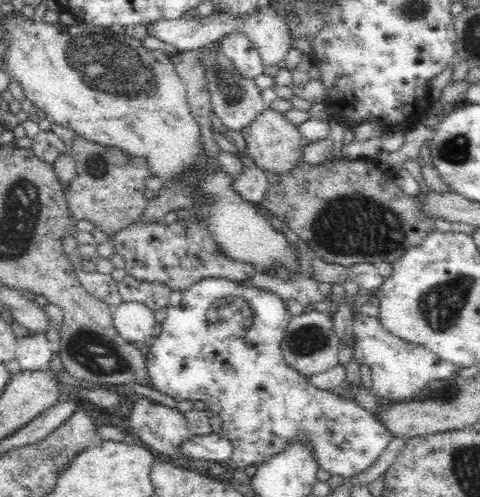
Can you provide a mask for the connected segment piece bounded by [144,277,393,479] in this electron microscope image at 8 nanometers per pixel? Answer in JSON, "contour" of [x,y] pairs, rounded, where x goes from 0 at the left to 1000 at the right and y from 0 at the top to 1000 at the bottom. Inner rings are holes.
{"contour":[[[438,557],[415,563],[410,569],[398,571],[381,590],[377,612],[363,618],[350,618],[350,636],[338,652],[338,668],[333,676],[315,682],[315,686],[300,698],[304,720],[304,751],[313,759],[313,771],[321,785],[329,785],[338,793],[350,793],[367,807],[375,805],[421,805],[431,823],[442,825],[446,833],[456,833],[463,847],[460,861],[465,869],[460,877],[471,877],[479,885],[485,899],[485,913],[467,932],[473,942],[510,944],[515,938],[540,936],[552,926],[558,926],[571,913],[592,909],[592,901],[600,901],[600,893],[608,889],[631,889],[652,903],[654,924],[663,928],[663,942],[679,946],[690,956],[715,958],[727,964],[731,958],[758,950],[763,942],[779,934],[788,926],[788,918],[796,915],[804,901],[815,893],[819,879],[806,861],[783,841],[775,831],[769,831],[760,821],[754,821],[744,807],[733,801],[721,805],[704,793],[658,781],[638,767],[638,759],[617,748],[606,740],[590,720],[585,708],[585,690],[592,668],[608,640],[592,604],[577,596],[573,588],[554,586],[527,575],[517,575],[508,567],[485,565],[463,557]]]}

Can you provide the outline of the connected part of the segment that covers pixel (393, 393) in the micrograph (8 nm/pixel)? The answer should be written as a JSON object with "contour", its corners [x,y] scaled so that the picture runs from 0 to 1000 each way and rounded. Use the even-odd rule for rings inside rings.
{"contour":[[[752,630],[735,636],[742,692],[733,726],[763,734],[775,746],[775,783],[788,801],[808,801],[817,809],[852,803],[904,765],[929,765],[958,753],[963,740],[917,722],[915,716],[896,710],[896,704],[813,674],[788,640]]]}

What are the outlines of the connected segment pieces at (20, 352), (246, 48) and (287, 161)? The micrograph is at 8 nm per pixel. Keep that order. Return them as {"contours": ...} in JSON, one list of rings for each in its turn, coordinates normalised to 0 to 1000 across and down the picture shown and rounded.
{"contours":[[[[56,672],[35,684],[31,720],[46,744],[100,744],[108,712],[94,672]]],[[[490,64],[460,80],[463,105],[488,125],[490,141],[513,157],[531,157],[548,143],[535,99],[508,66]]],[[[552,219],[510,258],[502,262],[515,290],[517,314],[546,342],[565,342],[581,352],[600,346],[629,320],[627,266],[623,256],[600,241],[592,227],[575,219]]]]}

